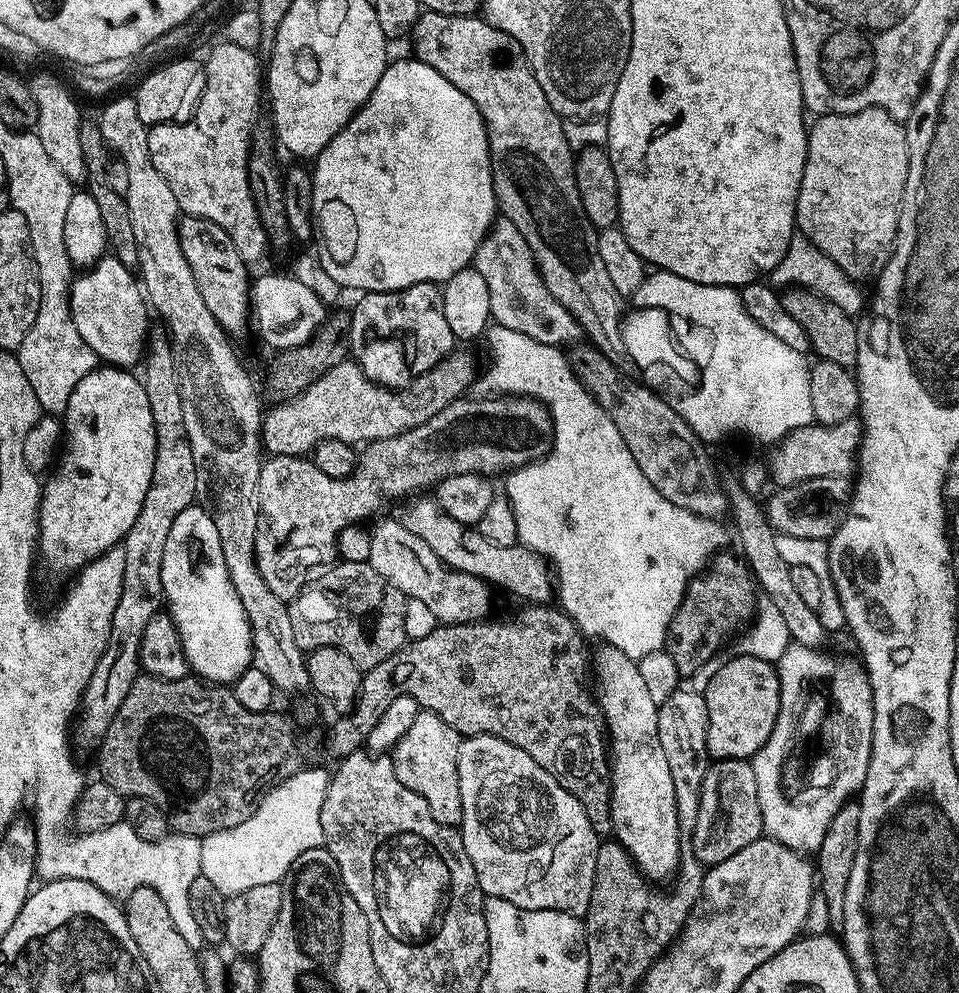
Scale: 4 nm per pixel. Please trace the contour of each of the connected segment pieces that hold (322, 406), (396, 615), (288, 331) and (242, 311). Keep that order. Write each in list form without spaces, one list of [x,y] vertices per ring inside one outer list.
[[[346,358],[334,370],[330,370],[318,382],[305,388],[298,396],[287,402],[269,407],[262,420],[262,448],[273,456],[304,456],[311,453],[322,440],[341,440],[353,446],[365,442],[381,440],[387,436],[396,436],[405,428],[416,428],[420,425],[422,413],[416,400],[408,396],[403,400],[399,391],[384,388],[370,380],[352,358]]]
[[[363,559],[339,564],[321,571],[315,579],[304,585],[299,594],[292,597],[288,604],[290,627],[294,630],[294,642],[305,653],[313,652],[316,648],[337,648],[345,652],[361,670],[367,670],[386,662],[386,658],[399,652],[408,640],[406,597]]]
[[[260,276],[254,280],[254,320],[260,323],[260,336],[273,351],[302,346],[316,335],[328,317],[327,305],[295,278],[279,280],[276,276]]]
[[[185,215],[181,219],[180,244],[184,248],[186,260],[190,262],[190,270],[194,270],[194,282],[198,282],[198,290],[202,294],[202,302],[206,302],[206,310],[214,314],[214,318],[223,327],[229,337],[237,338],[250,324],[250,276],[249,265],[244,263],[240,252],[234,246],[230,234],[209,220],[200,216]]]

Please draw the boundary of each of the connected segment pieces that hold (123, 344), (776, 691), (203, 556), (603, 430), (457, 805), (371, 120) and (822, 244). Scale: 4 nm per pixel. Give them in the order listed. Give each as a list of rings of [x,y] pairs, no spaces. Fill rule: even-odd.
[[[105,254],[95,265],[81,271],[70,284],[72,321],[74,326],[78,326],[78,334],[82,334],[82,342],[86,342],[86,346],[90,346],[90,350],[94,350],[97,361],[104,363],[105,360],[106,363],[113,364],[116,367],[113,369],[116,370],[128,370],[124,368],[132,368],[136,363],[137,367],[141,363],[142,352],[140,356],[140,350],[143,346],[145,349],[146,335],[149,331],[148,308],[144,305],[145,293],[138,280],[138,285],[136,285],[136,280],[132,275],[134,275],[133,269],[124,265],[117,256]]]
[[[743,654],[728,661],[712,676],[708,684],[708,729],[704,743],[713,761],[747,761],[766,746],[780,708],[780,676],[767,660]]]
[[[193,506],[187,508],[182,510],[182,514],[178,514],[178,518],[174,518],[174,526],[170,526],[170,534],[166,534],[166,550],[162,550],[162,574],[160,578],[162,580],[162,590],[164,591],[162,600],[166,605],[166,615],[171,620],[172,625],[176,627],[176,637],[180,639],[180,651],[184,653],[185,658],[188,660],[189,669],[205,682],[221,686],[235,684],[237,680],[243,677],[244,672],[253,667],[254,664],[252,659],[252,627],[248,621],[246,610],[230,582],[230,574],[226,570],[226,558],[222,558],[222,542],[218,538],[218,526],[214,526],[214,518],[210,518],[210,514],[204,507]]]
[[[492,326],[487,329],[487,340],[488,348],[492,351],[492,365],[489,366],[488,373],[484,376],[483,391],[488,394],[515,394],[539,400],[546,405],[552,418],[552,449],[548,452],[548,455],[543,460],[523,464],[515,472],[509,472],[503,477],[504,488],[502,488],[502,492],[512,503],[514,518],[518,526],[517,543],[521,547],[528,549],[529,552],[535,552],[541,558],[547,557],[550,561],[551,567],[554,569],[555,579],[558,581],[559,607],[576,621],[577,629],[581,633],[593,632],[594,635],[601,636],[605,645],[617,648],[619,652],[626,654],[631,660],[637,662],[651,652],[661,651],[668,639],[670,622],[684,603],[690,585],[705,571],[709,561],[723,549],[720,548],[724,544],[723,530],[716,525],[719,523],[715,519],[707,516],[697,516],[695,512],[674,506],[645,478],[634,462],[634,454],[630,454],[626,442],[618,434],[618,428],[614,426],[614,422],[610,417],[604,413],[599,401],[596,401],[592,397],[592,393],[577,379],[576,373],[572,371],[569,357],[567,355],[564,357],[560,353],[563,351],[547,344],[540,344],[526,334],[518,334],[514,330],[506,330],[499,326]]]
[[[420,711],[410,730],[402,734],[390,755],[398,782],[414,790],[430,806],[437,823],[443,828],[456,828],[462,822],[462,790],[458,786],[458,750],[461,735],[454,731],[438,714]]]
[[[415,58],[393,59],[389,63],[382,78],[378,78],[378,86],[374,86],[370,98],[352,115],[352,121],[320,151],[319,156],[315,157],[315,164],[316,172],[311,173],[312,215],[318,240],[320,236],[318,259],[326,273],[330,274],[334,282],[344,290],[360,288],[361,293],[398,292],[401,288],[409,288],[415,284],[449,280],[456,271],[473,263],[478,246],[488,235],[488,229],[492,227],[498,216],[496,187],[492,185],[492,159],[488,149],[488,131],[478,106],[474,106],[472,99],[462,90],[458,90],[454,82],[442,78],[442,74],[434,70],[434,66]]]
[[[877,106],[875,108],[867,108],[861,112],[855,112],[854,114],[842,114],[841,116],[822,116],[815,122],[816,125],[811,125],[808,128],[808,149],[806,150],[806,162],[804,163],[804,173],[802,174],[802,182],[800,183],[800,189],[798,190],[798,198],[796,199],[796,228],[806,237],[811,244],[818,246],[818,250],[822,250],[827,254],[831,260],[838,265],[838,267],[848,276],[853,278],[861,278],[860,276],[872,276],[871,278],[879,277],[880,271],[886,266],[886,262],[892,257],[892,250],[896,246],[896,231],[898,230],[898,218],[900,217],[900,203],[902,202],[902,194],[906,190],[906,174],[908,173],[908,146],[910,143],[909,133],[895,120],[893,113],[887,108]]]

